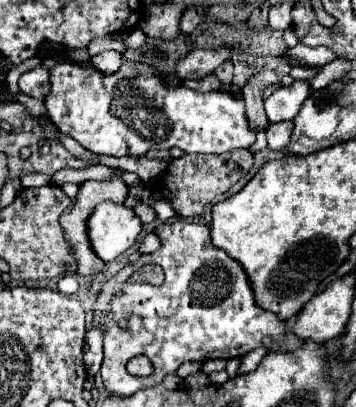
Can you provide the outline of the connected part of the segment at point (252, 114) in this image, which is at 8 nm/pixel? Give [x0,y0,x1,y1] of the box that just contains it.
[242,69,278,131]

